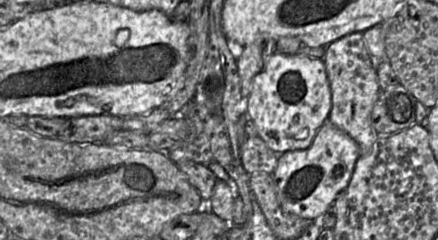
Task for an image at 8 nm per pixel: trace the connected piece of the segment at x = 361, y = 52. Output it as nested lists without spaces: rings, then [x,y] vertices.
[[[363,32],[348,34],[328,46],[324,58],[327,78],[331,90],[331,110],[328,121],[347,133],[358,145],[360,155],[367,155],[378,138],[372,124],[371,114],[380,93],[376,61],[371,58]]]

